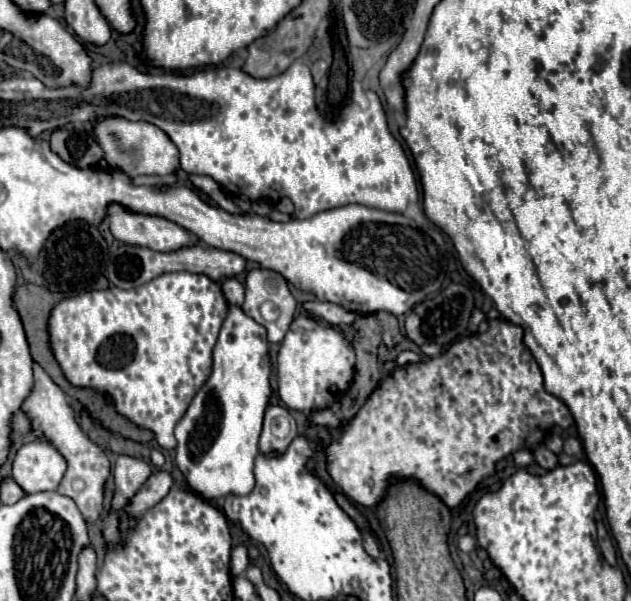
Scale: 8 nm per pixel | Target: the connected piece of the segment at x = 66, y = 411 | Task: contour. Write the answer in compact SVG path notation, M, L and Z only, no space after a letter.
M39 364L33 366L33 374L35 374L35 386L33 386L31 396L23 402L23 412L29 414L33 432L39 436L39 440L51 442L67 460L67 472L63 476L63 482L59 484L59 494L67 494L69 498L73 498L73 502L81 510L83 518L87 522L95 522L103 510L103 506L101 506L103 504L103 484L105 484L107 476L111 474L109 460L107 460L105 452L99 446L95 446L83 434L83 430L77 426L75 414L73 414L71 406L67 404L63 390L49 378L49 374Z

